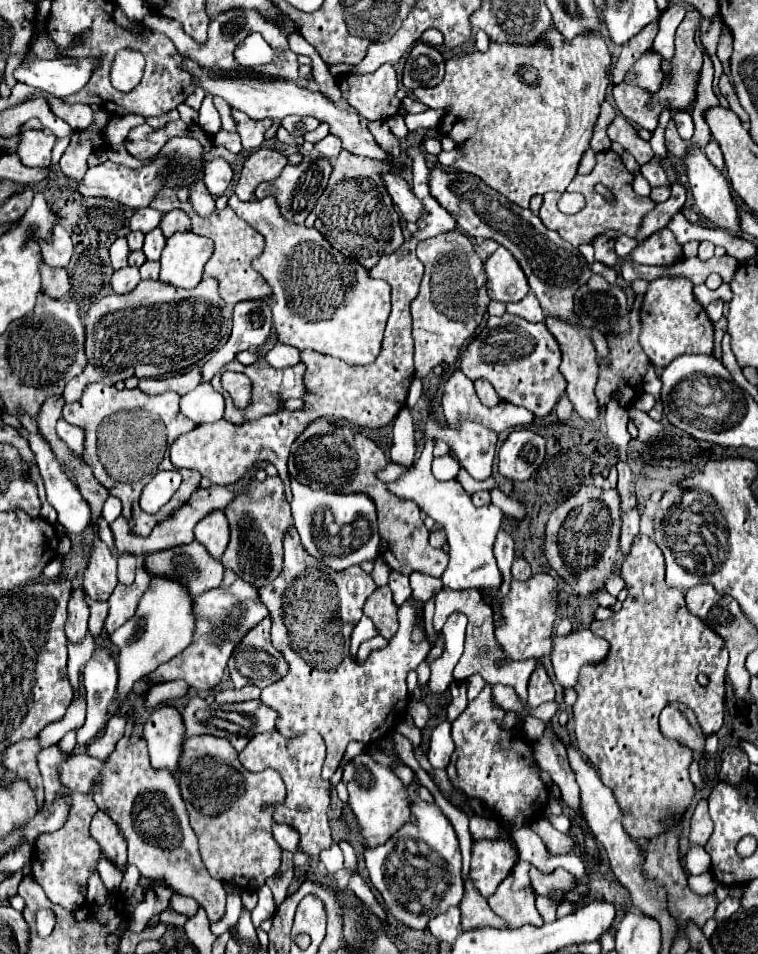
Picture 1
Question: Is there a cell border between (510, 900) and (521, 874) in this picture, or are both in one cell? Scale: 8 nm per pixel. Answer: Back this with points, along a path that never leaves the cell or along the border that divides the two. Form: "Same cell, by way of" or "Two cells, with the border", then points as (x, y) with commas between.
Two cells, with the border (511, 874), (513, 874), (514, 878), (513, 890), (519, 891), (532, 889)

